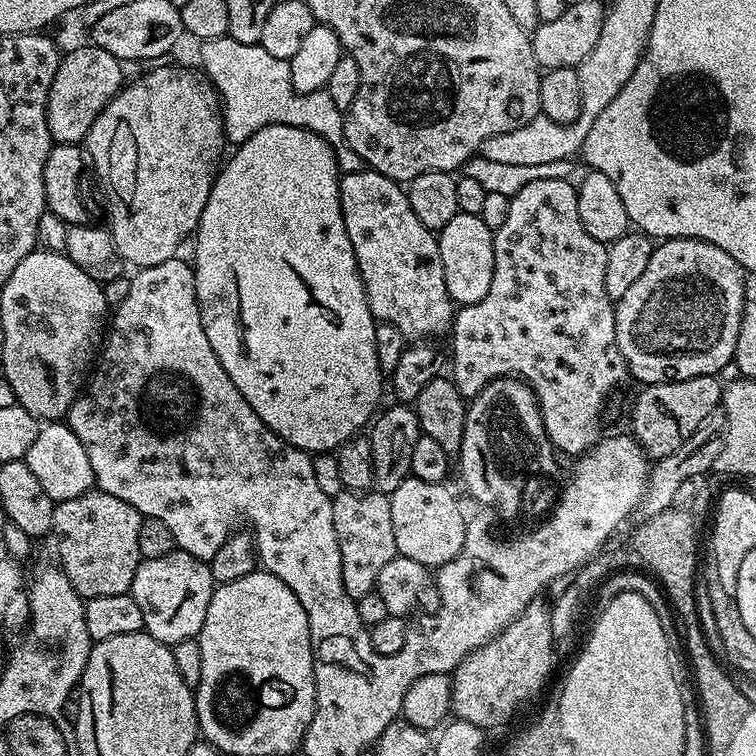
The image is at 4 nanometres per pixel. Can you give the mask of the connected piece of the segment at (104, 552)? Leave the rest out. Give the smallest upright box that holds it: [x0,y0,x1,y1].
[51,490,142,601]

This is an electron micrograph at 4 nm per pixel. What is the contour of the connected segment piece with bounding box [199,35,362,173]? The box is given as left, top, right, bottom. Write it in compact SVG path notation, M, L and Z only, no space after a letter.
M229 35L203 41L199 48L199 67L219 95L224 134L229 145L242 145L255 132L271 124L293 124L318 134L336 150L336 165L340 167L341 173L361 171L360 156L354 154L354 150L344 140L345 113L334 106L334 98L330 98L327 90L296 92L290 78L292 65L289 61L274 58L274 54L266 54L260 43L242 45Z

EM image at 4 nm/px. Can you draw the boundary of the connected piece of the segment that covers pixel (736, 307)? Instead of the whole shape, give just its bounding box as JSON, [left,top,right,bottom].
[615,240,746,385]

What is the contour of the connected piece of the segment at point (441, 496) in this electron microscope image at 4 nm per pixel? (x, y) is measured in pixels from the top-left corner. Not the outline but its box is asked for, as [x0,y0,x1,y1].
[388,475,466,570]

